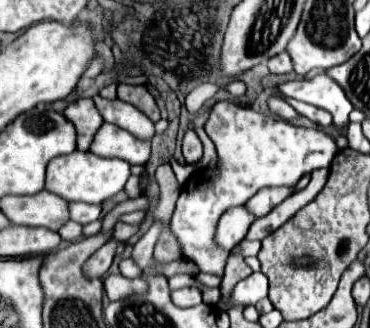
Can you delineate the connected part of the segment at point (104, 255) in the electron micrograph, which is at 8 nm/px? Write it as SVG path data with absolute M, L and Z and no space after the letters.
M107 242L103 244L85 264L83 264L83 274L87 278L103 278L113 262L113 256L115 256L115 248L117 244L115 242Z

